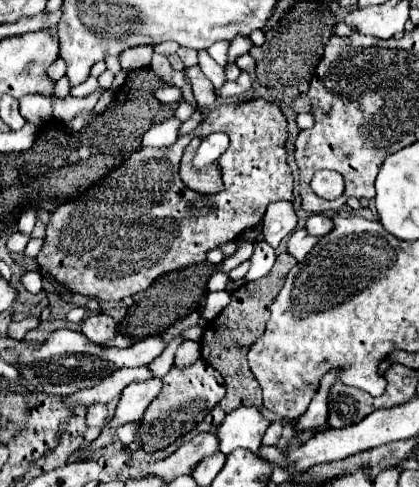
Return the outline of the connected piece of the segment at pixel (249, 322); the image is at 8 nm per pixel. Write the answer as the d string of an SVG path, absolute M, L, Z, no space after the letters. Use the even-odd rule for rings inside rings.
M288 253L280 255L268 275L264 275L256 281L248 281L242 287L234 289L230 305L214 321L210 321L208 327L204 327L202 353L218 353L218 361L216 361L216 357L208 357L208 359L212 359L210 363L218 367L218 373L226 381L226 395L224 395L224 401L220 401L220 407L226 413L234 411L242 405L246 405L246 407L262 405L262 389L258 387L258 381L254 381L254 375L250 375L250 371L248 371L250 367L246 361L246 353L248 353L250 343L254 339L258 339L258 335L262 335L264 325L270 317L270 311L268 311L270 303L278 295L278 291L282 289L282 283L286 279L288 269L294 265L296 265L296 261L292 255L288 255Z

